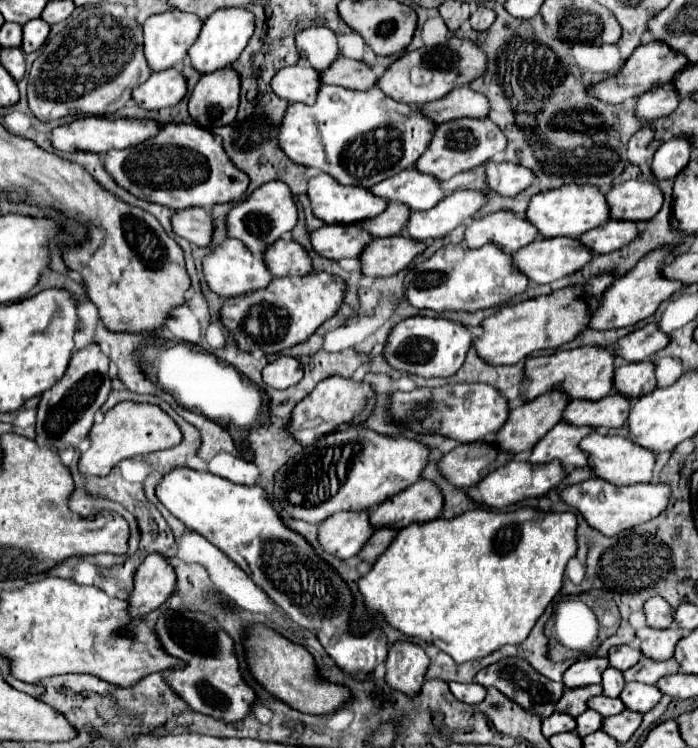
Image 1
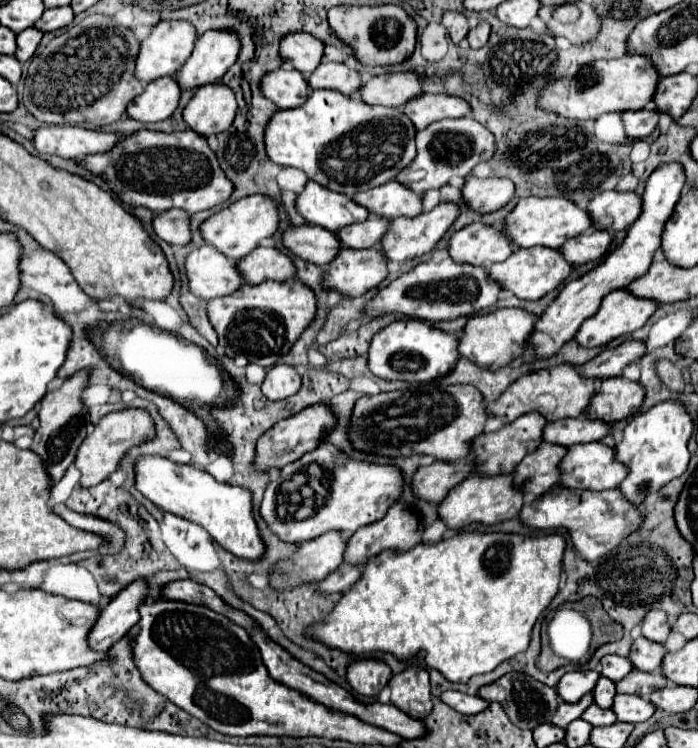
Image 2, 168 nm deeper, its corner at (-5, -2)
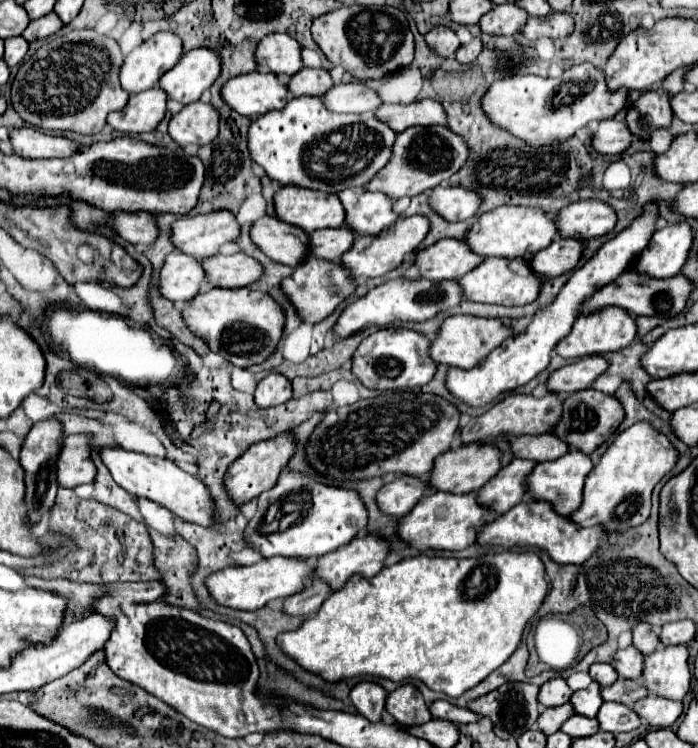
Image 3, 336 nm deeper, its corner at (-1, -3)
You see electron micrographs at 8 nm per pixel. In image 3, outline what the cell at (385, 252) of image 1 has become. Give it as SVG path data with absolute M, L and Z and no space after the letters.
M310 255L302 265L296 267L296 271L290 277L282 281L282 289L286 291L286 295L290 297L296 311L306 323L318 323L354 293L356 283L350 283L350 279L346 279L346 271L342 271L338 263L326 259L314 259Z

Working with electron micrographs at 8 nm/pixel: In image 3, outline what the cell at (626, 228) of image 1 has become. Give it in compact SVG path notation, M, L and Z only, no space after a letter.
M556 237L550 247L538 251L530 265L536 273L546 275L546 277L558 277L562 273L572 271L584 251L584 241L580 239L560 239Z

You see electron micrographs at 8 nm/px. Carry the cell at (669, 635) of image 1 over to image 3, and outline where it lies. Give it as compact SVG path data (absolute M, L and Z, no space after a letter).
M634 645L620 649L614 655L614 667L618 675L624 679L640 679L644 667L644 655Z

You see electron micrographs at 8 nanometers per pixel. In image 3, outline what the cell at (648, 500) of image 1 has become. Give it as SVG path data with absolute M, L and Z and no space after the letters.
M524 499L514 505L506 515L496 517L490 525L484 525L476 539L480 545L502 545L502 547L540 547L550 553L556 563L586 563L602 543L610 541L610 535L604 527L578 527L570 517L556 515L554 507L546 501Z

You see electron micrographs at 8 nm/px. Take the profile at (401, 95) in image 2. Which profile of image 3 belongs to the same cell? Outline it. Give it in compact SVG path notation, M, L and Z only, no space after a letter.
M360 81L338 83L324 95L324 105L336 113L374 113L382 99L380 95Z

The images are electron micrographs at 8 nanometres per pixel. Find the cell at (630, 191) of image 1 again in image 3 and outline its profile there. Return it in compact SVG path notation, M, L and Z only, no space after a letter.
M600 199L572 203L558 213L556 227L560 237L592 239L606 235L614 229L618 217L612 205Z

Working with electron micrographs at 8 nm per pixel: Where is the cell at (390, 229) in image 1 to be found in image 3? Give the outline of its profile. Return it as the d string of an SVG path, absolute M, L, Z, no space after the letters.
M346 227L340 229L320 229L310 235L310 253L320 259L338 261L350 249L356 235L350 235Z

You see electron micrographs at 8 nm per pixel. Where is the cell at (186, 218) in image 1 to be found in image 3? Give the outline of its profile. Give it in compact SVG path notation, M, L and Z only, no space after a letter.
M146 211L118 213L112 223L118 235L122 235L126 241L134 245L152 245L160 235L156 217Z

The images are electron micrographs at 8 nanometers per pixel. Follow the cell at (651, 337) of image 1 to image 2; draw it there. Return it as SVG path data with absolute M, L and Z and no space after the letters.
M634 340L622 342L620 346L606 348L596 358L578 366L578 372L584 378L600 378L600 380L614 378L614 376L620 376L624 366L628 366L632 360L636 360L644 354L646 354L644 342L634 342Z

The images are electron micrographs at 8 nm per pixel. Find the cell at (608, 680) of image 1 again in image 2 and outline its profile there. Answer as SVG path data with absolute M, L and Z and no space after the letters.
M598 678L596 688L592 690L592 694L594 694L596 706L600 706L600 708L610 708L610 706L612 706L612 698L614 698L614 694L616 694L616 686L614 686L614 682L610 682L608 678Z

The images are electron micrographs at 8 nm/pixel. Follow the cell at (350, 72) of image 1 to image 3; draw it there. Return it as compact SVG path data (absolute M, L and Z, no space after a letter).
M300 69L288 83L288 89L294 97L300 95L326 95L330 91L330 85L334 85L334 79L326 69Z

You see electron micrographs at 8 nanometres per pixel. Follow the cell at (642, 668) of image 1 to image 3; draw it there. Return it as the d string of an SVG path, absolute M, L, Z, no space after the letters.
M618 679L616 683L612 683L610 687L602 689L602 697L604 701L616 701L616 703L624 703L628 707L634 707L634 703L638 699L644 699L650 691L646 691L646 687L642 687L640 681L634 679Z

